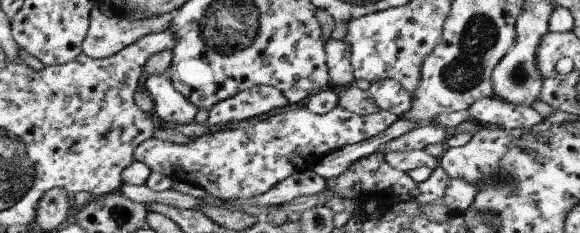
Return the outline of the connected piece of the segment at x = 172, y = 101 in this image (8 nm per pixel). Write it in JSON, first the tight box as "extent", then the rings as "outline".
{"extent":[144,74,198,125],"outline":[[[168,74],[146,76],[144,87],[153,99],[153,113],[160,117],[163,125],[188,125],[196,117],[198,107],[174,89]]]}

